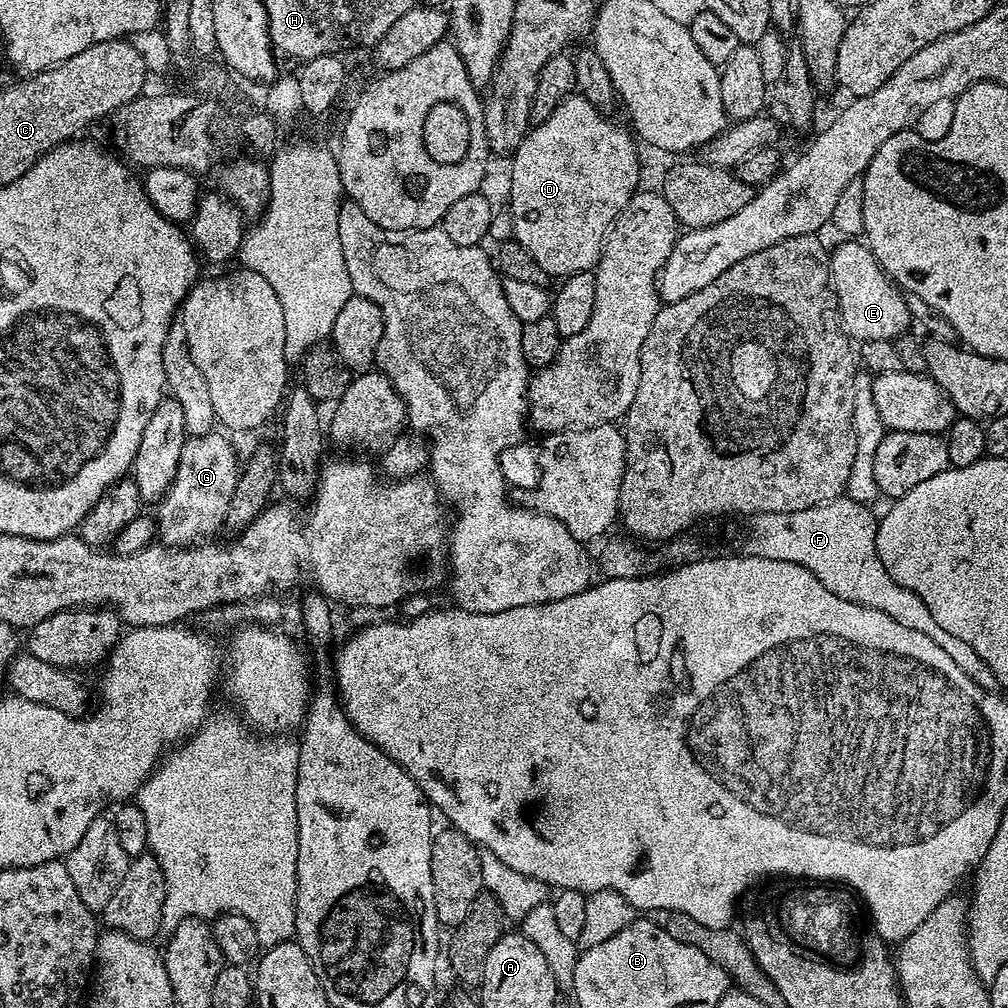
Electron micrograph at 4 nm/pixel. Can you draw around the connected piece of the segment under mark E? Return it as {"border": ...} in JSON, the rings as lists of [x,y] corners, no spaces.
{"border":[[[848,238],[830,252],[828,265],[832,275],[832,289],[840,307],[840,325],[853,341],[890,340],[905,335],[913,318],[904,301],[905,293],[887,276],[867,243]]]}

